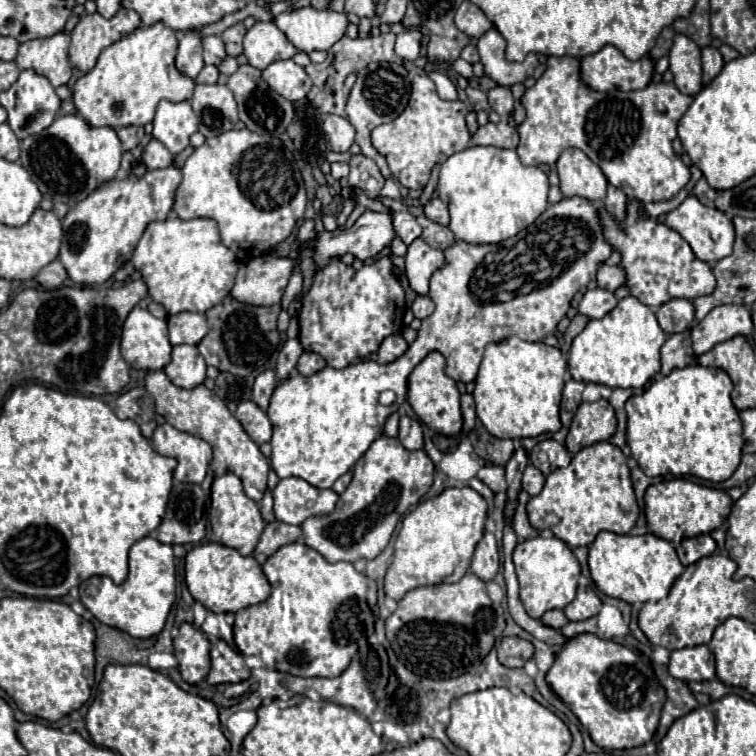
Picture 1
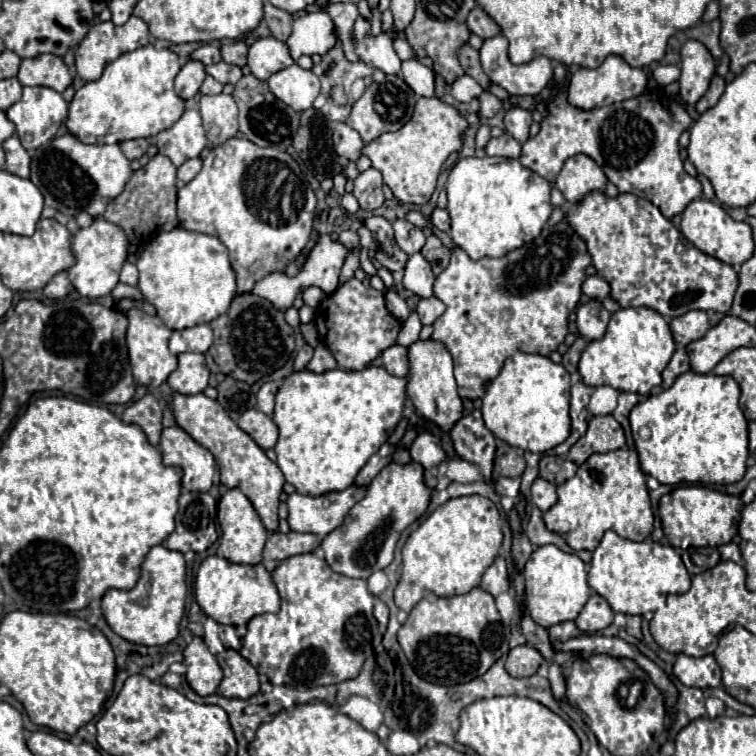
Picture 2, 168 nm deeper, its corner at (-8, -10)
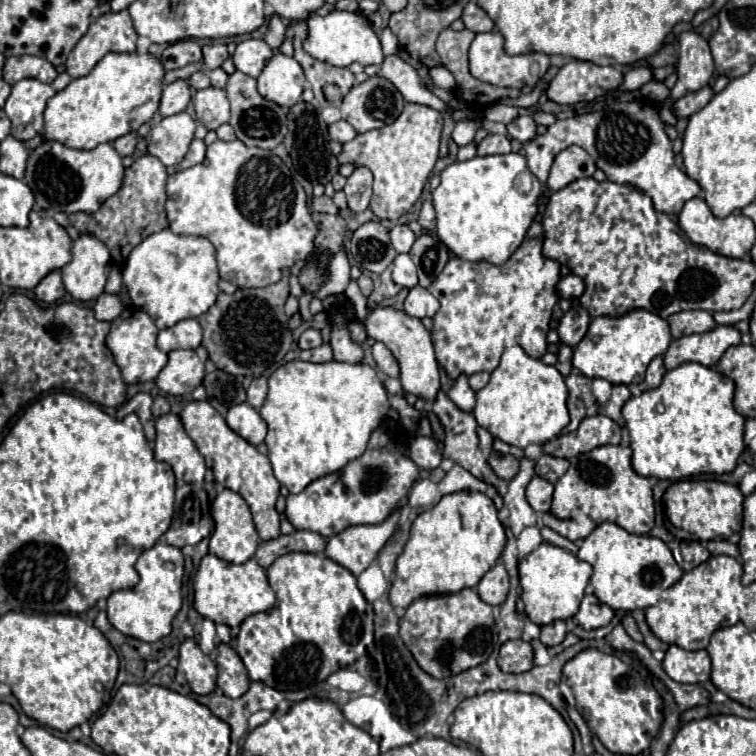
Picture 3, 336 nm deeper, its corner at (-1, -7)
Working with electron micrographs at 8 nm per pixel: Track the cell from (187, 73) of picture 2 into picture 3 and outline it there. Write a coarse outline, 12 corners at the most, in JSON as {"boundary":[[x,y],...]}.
{"boundary":[[176,80],[162,90],[158,116],[184,112],[190,102],[186,80]]}

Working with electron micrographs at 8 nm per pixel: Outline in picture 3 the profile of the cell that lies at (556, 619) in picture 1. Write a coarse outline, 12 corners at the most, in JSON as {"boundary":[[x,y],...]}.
{"boundary":[[562,620],[542,626],[540,642],[556,646],[566,636],[566,624]]}

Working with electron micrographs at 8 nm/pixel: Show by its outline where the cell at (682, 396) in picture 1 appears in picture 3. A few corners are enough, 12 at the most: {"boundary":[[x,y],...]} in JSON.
{"boundary":[[686,362],[624,408],[644,478],[726,474],[734,382]]}

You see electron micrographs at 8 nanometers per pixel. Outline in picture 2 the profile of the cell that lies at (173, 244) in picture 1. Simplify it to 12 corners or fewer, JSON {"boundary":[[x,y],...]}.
{"boundary":[[159,233],[139,289],[169,329],[229,309],[237,279],[215,235]]}

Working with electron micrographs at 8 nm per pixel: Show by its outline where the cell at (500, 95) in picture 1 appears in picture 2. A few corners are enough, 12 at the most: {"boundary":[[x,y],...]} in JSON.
{"boundary":[[513,107],[505,113],[505,131],[519,143],[529,137],[531,113]]}

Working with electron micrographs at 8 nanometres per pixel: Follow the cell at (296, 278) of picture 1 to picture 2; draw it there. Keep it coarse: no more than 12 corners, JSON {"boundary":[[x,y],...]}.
{"boundary":[[319,287],[303,291],[303,303],[317,307],[325,293]]}

